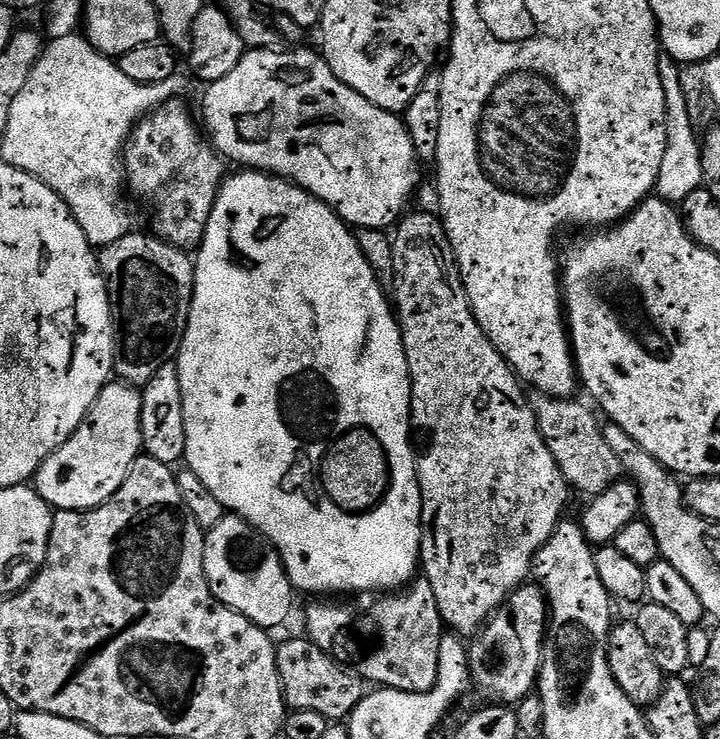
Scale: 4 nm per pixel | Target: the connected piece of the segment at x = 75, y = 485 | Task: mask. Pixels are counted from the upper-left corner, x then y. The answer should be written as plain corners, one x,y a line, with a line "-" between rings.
110,382
98,394
94,406
90,406
88,415
74,430
74,434
36,472
34,487
36,493
46,503
62,512
89,512
92,508
102,506
126,482
134,462
142,454
142,398
139,387
123,382

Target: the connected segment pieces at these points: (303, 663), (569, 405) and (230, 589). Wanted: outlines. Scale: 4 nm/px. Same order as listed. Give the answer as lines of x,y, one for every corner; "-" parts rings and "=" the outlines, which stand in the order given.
307,638
301,640
284,640
276,644
276,665
284,691
284,703
292,710
314,710
314,714
322,714
330,722
344,722
366,695
365,681
345,665
339,664
333,656
328,656
318,645
=
537,395
531,401
530,407
536,413
538,430
550,446
550,454
554,454
554,462
562,470
565,480
573,489
585,492
585,497
591,498
610,490
610,486
621,483
625,475
622,462
618,462
618,454
610,450
604,437
603,427
596,425
596,416
584,404
579,404
576,398
561,398
559,396
=
225,514
218,526
204,534
206,582
218,602
250,618
259,628
280,628
292,612
294,589
282,558
253,524
240,516

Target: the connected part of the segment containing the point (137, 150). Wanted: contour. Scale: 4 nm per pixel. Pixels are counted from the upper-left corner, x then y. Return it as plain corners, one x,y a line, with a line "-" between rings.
180,98
167,100
132,129
124,146
124,171
131,195
133,192
156,211
151,231
176,248
196,250
204,241
204,231
226,171
225,161
202,135
198,124
196,129
192,112
184,102

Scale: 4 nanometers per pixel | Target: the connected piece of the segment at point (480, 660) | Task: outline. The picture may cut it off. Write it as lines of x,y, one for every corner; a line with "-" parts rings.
521,585
513,591
467,647
475,687
504,704
519,703
535,689
544,660
549,603
541,587
530,585

